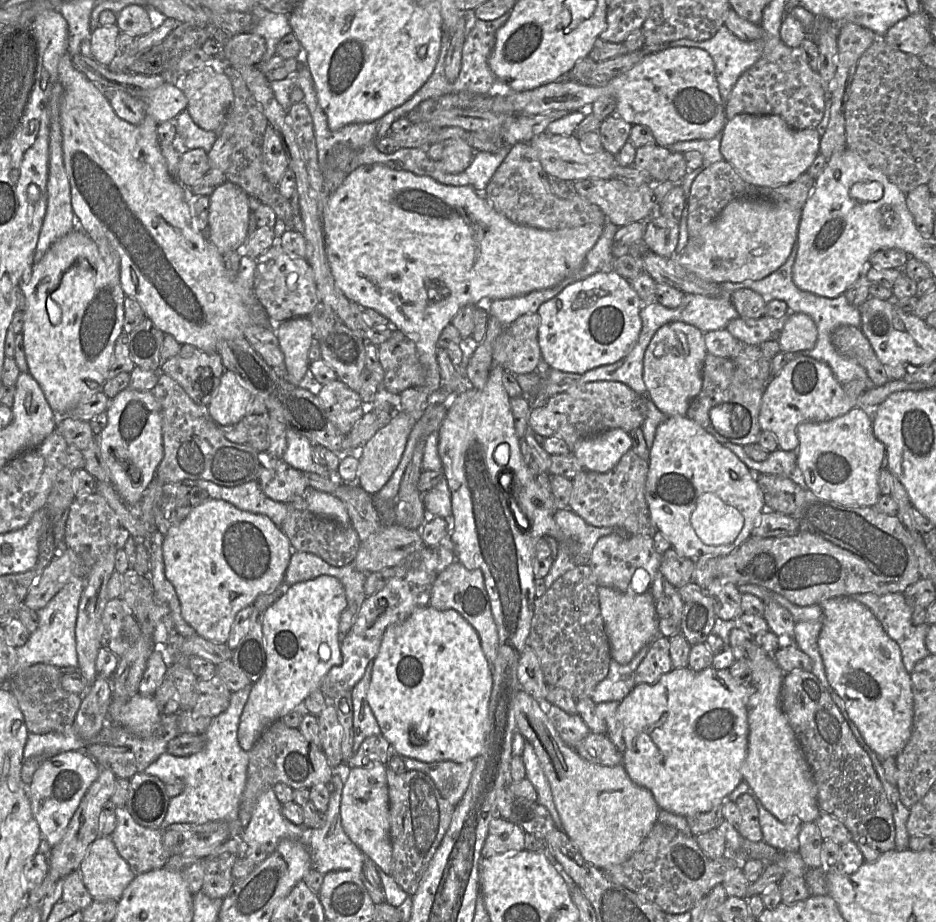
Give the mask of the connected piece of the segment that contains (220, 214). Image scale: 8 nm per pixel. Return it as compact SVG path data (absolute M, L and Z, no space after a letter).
M227 181L210 196L209 241L217 247L223 256L227 252L236 251L246 242L249 235L250 212L249 196L237 184Z

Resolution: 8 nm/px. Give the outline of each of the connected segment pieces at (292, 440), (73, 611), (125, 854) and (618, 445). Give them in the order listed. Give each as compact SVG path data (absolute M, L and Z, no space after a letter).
M287 429L287 448L282 460L301 472L312 472L330 478L330 472L326 466L321 466L313 461L313 445L302 434L292 429Z
M73 575L44 607L36 611L39 619L38 627L24 645L16 648L17 662L11 670L11 676L36 663L57 667L78 667L75 626L80 598L85 586L86 579Z
M118 806L115 813L117 826L111 839L134 876L164 868L169 857L163 845L163 829L137 824L126 806Z
M613 428L579 441L573 455L584 469L604 473L612 470L630 449L630 433Z

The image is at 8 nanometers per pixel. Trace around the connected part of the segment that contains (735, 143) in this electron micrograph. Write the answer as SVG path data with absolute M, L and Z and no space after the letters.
M738 114L727 121L722 132L721 154L724 160L732 165L745 182L754 186L775 188L793 182L807 172L820 153L820 136L816 128L794 129L778 115Z

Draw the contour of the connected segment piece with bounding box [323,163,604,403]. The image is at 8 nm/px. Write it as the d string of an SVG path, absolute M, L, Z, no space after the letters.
M380 163L363 165L353 170L342 185L331 194L323 222L327 260L337 287L350 301L366 308L374 309L388 318L393 326L402 331L416 345L419 361L425 371L425 389L429 392L430 403L442 388L442 379L436 358L437 341L443 329L451 324L458 310L468 304L488 297L493 300L522 296L537 290L552 288L577 272L583 265L586 255L595 246L603 233L604 226L587 224L561 230L542 230L519 225L497 212L485 197L479 195L472 186L449 186L437 182L429 176L418 176L409 171L394 170Z

